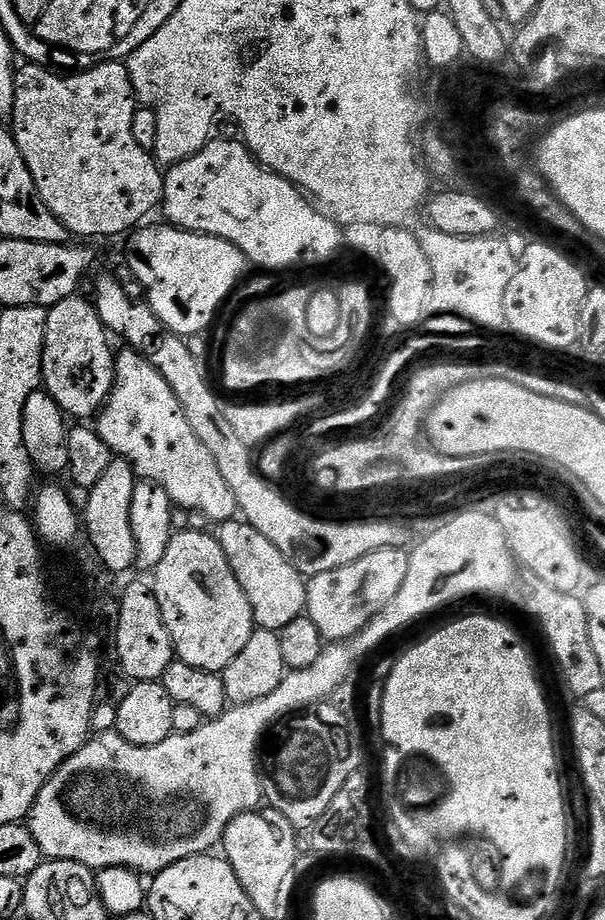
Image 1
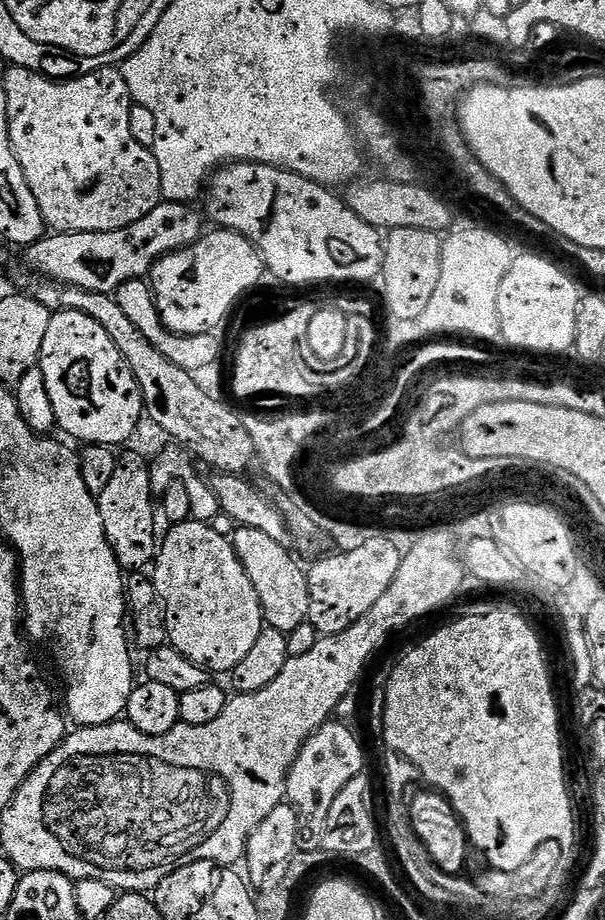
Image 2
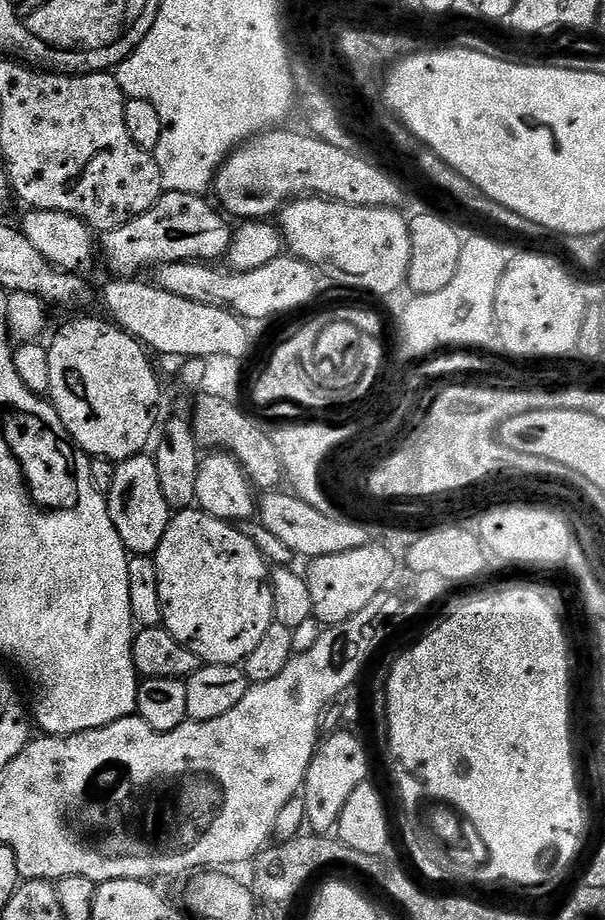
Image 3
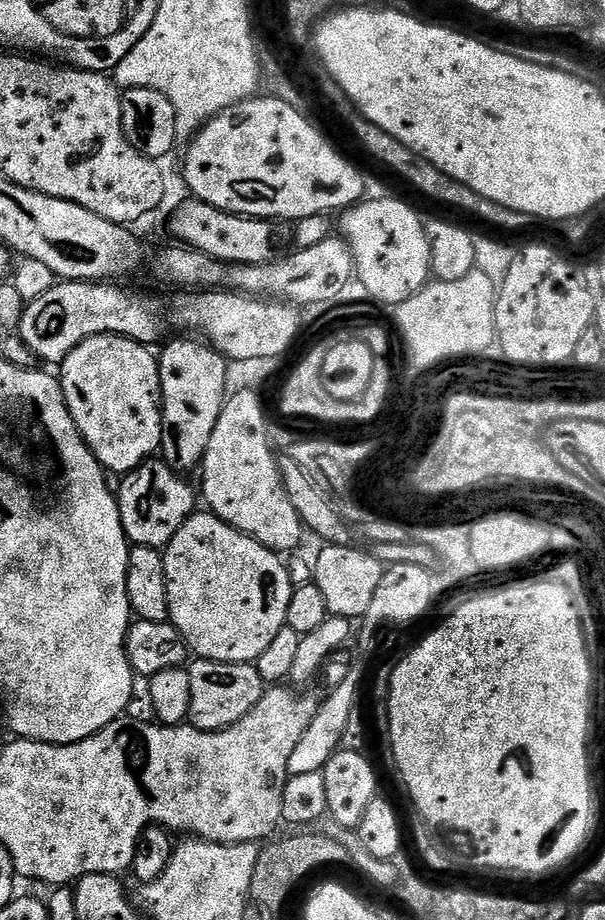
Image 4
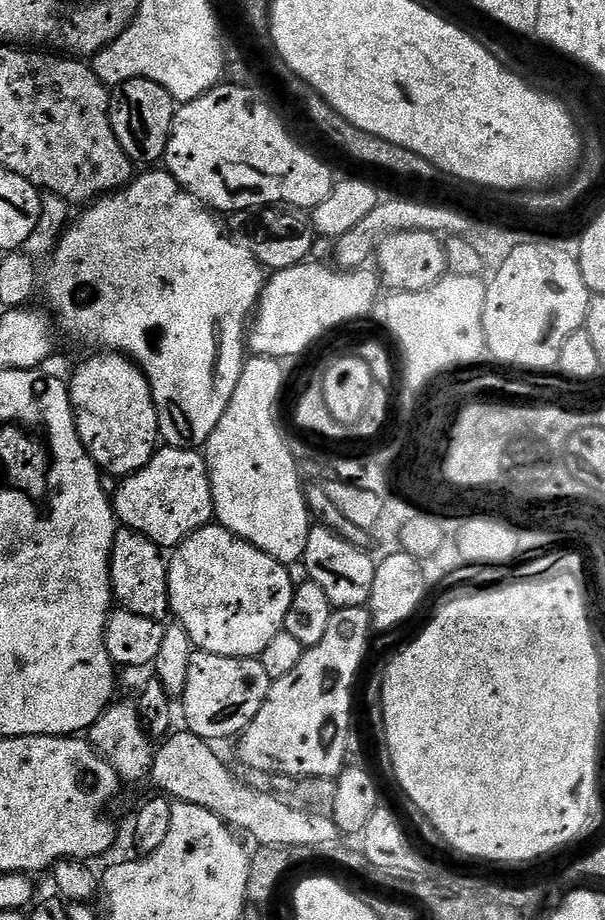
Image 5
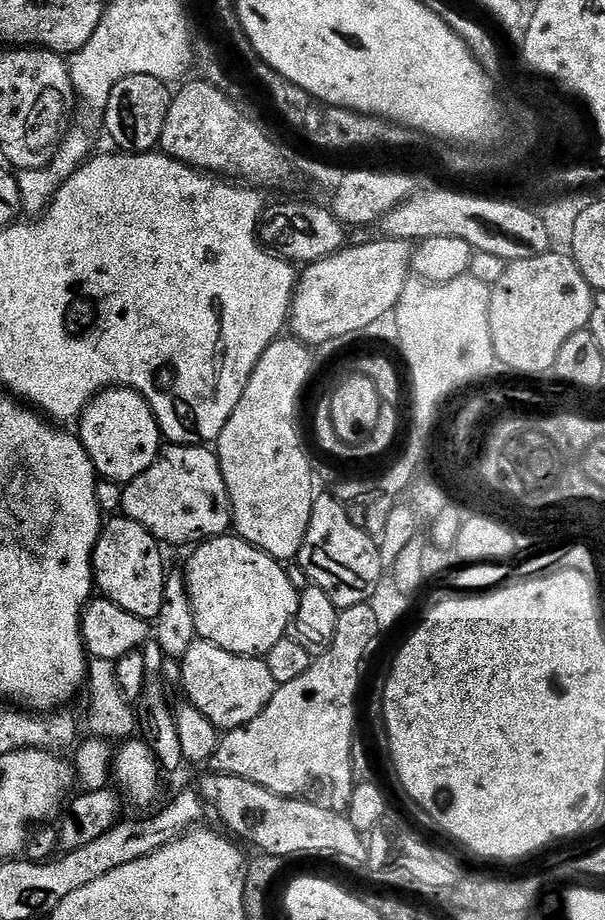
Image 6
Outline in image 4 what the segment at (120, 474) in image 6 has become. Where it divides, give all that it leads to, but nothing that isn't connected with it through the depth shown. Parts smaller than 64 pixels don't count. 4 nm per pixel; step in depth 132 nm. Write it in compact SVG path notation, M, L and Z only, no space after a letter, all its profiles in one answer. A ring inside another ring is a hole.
M91 336L83 340L77 348L70 350L68 357L60 361L58 365L60 389L64 395L66 406L70 410L70 418L74 418L76 428L80 431L80 437L88 443L88 449L94 453L96 461L100 463L100 467L109 473L120 472L119 474L127 474L133 472L139 464L143 464L145 460L155 457L159 453L164 438L164 417L160 398L160 362L154 352L152 356L152 351L153 349L149 345L139 344L137 340L131 340L125 336Z

